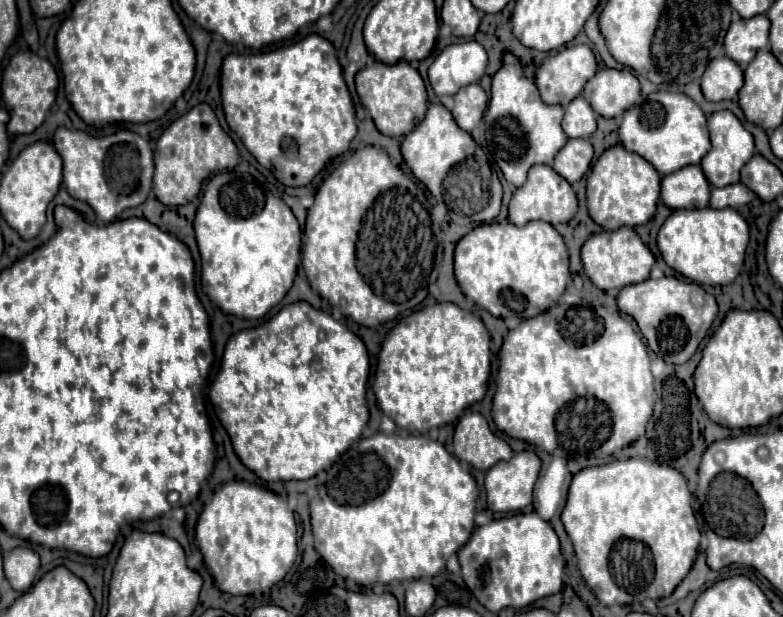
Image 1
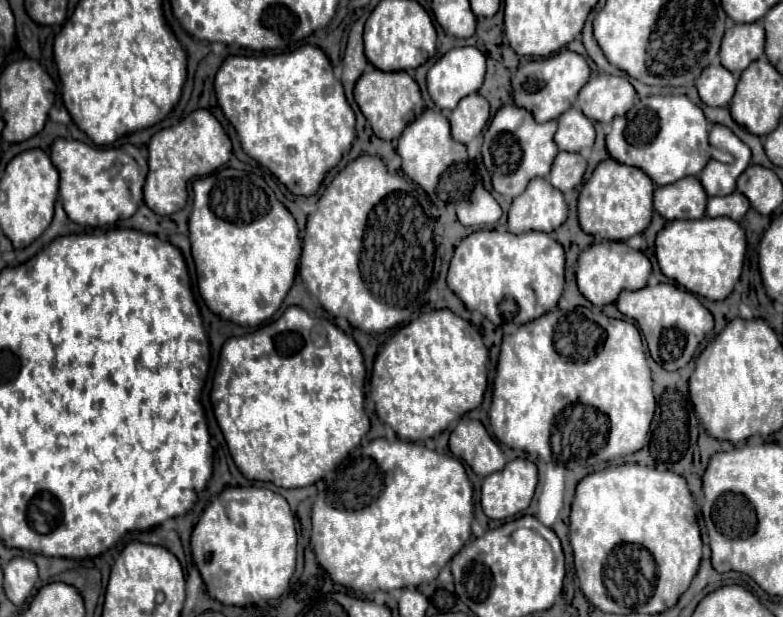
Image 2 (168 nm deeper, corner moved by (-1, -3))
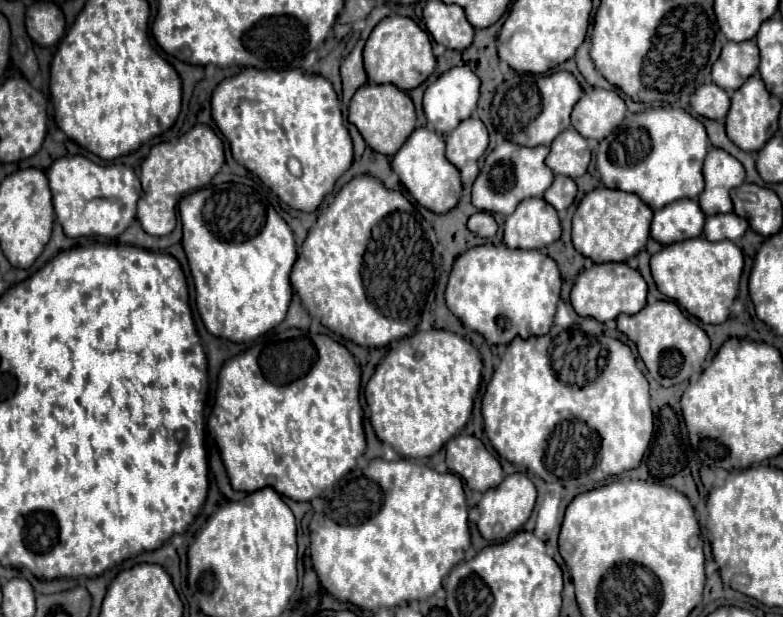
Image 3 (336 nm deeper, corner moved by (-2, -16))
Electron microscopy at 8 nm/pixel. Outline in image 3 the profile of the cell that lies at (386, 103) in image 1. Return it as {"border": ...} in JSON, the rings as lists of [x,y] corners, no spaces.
{"border":[[[365,84],[351,98],[349,122],[359,128],[365,142],[375,152],[381,152],[385,156],[393,156],[403,146],[407,136],[415,130],[417,114],[415,114],[415,106],[413,106],[413,100],[409,98],[409,94],[399,90],[397,86],[393,86],[393,84],[379,84],[379,86]]]}

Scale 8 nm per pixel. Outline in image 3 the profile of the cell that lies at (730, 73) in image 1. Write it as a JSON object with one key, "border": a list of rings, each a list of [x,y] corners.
{"border":[[[711,82],[711,84],[703,84],[703,88],[697,88],[693,92],[691,106],[697,114],[711,120],[719,120],[727,116],[729,106],[731,106],[731,96],[727,90]]]}

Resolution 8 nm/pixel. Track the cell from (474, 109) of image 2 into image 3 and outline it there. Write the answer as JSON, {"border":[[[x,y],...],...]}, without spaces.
{"border":[[[479,118],[461,120],[459,126],[445,136],[447,160],[461,168],[467,160],[479,160],[489,144],[489,132]]]}

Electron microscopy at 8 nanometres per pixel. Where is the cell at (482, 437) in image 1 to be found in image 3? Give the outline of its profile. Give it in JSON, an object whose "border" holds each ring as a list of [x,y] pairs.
{"border":[[[459,434],[447,442],[447,466],[453,474],[465,478],[467,486],[477,492],[495,488],[503,480],[499,460],[485,448],[485,444],[469,434]]]}

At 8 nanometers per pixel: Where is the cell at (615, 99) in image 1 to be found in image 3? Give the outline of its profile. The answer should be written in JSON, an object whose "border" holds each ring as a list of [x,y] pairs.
{"border":[[[593,88],[575,104],[571,124],[583,138],[603,140],[623,122],[625,112],[627,106],[615,90]]]}

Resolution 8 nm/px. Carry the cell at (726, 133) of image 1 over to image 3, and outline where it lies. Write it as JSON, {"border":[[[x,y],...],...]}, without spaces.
{"border":[[[711,148],[703,164],[705,190],[699,196],[699,206],[707,216],[733,210],[731,190],[745,182],[743,164],[721,148]]]}

